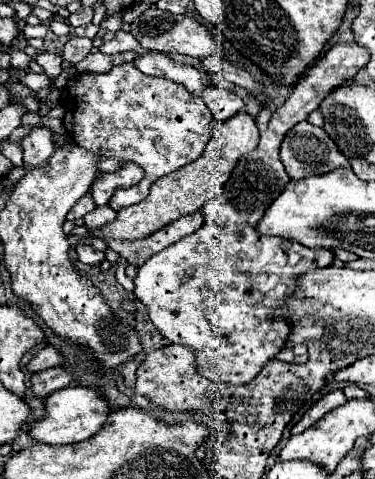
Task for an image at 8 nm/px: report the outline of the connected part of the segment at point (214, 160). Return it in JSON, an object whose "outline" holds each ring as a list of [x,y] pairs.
{"outline":[[[238,112],[238,116],[232,116],[230,120],[216,124],[214,132],[212,132],[212,140],[208,142],[206,150],[202,152],[202,156],[182,168],[178,168],[176,172],[170,172],[166,176],[162,176],[160,180],[156,180],[150,186],[150,194],[146,196],[146,200],[126,206],[118,212],[118,218],[102,232],[92,232],[94,236],[112,236],[112,238],[120,238],[120,240],[138,240],[138,238],[146,238],[148,234],[164,228],[166,224],[192,214],[196,210],[202,208],[202,204],[214,196],[218,196],[224,188],[224,182],[228,180],[232,168],[236,166],[236,162],[240,160],[240,156],[244,156],[246,152],[252,152],[258,146],[258,128],[256,128],[256,118],[248,112]]]}

